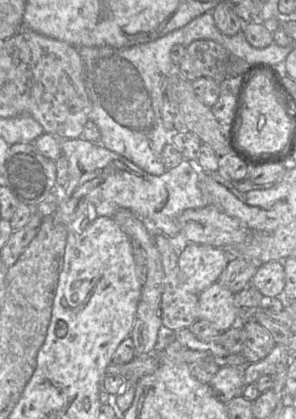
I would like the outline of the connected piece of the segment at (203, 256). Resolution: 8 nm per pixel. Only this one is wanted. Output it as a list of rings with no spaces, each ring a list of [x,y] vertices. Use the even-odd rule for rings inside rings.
[[[186,243],[178,258],[180,281],[187,291],[200,295],[218,281],[231,258],[228,249]]]

